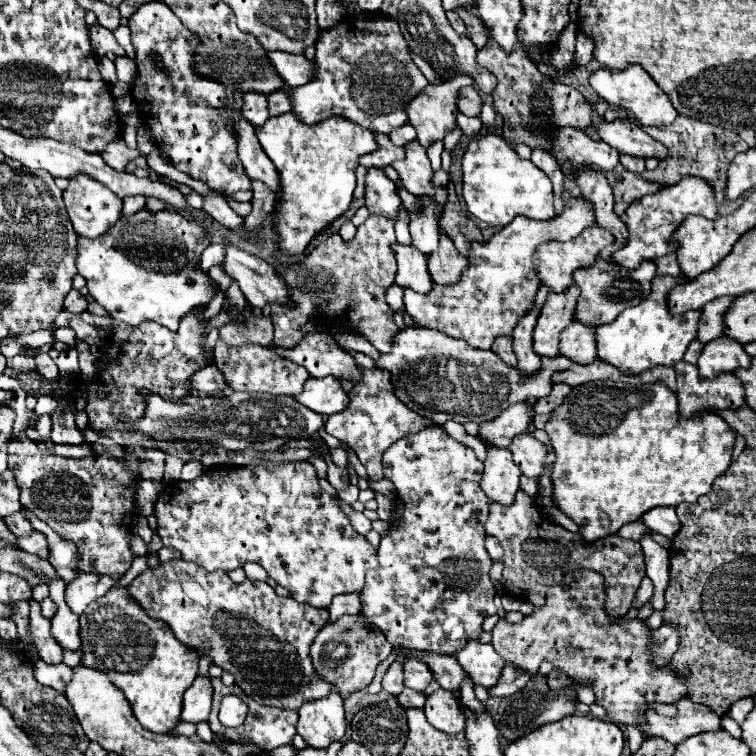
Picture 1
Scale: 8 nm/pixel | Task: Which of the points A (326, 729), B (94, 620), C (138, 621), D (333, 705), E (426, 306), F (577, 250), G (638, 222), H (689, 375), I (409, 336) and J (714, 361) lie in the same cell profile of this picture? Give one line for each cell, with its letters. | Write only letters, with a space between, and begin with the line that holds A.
A D
B C
E
F
G
H
I
J

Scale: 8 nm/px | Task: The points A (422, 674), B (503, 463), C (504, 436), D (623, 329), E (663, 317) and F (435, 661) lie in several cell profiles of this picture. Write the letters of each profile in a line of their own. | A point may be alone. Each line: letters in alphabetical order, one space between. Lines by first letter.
A
B
C
D E
F

